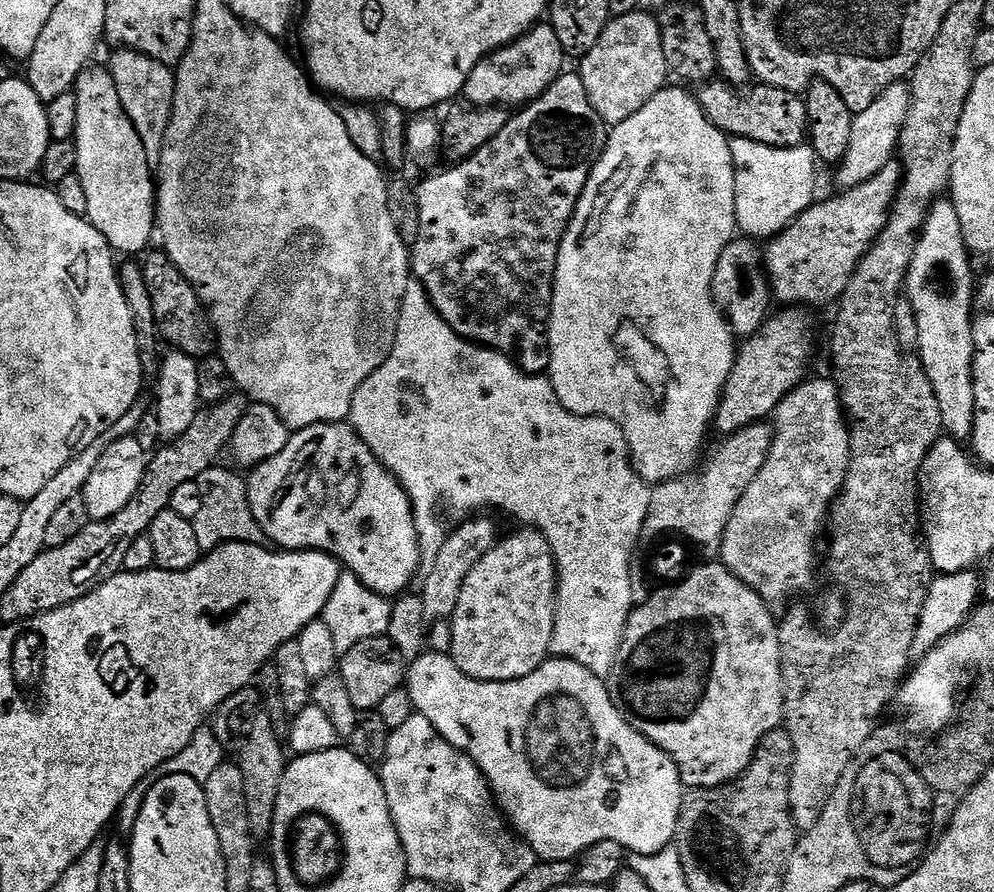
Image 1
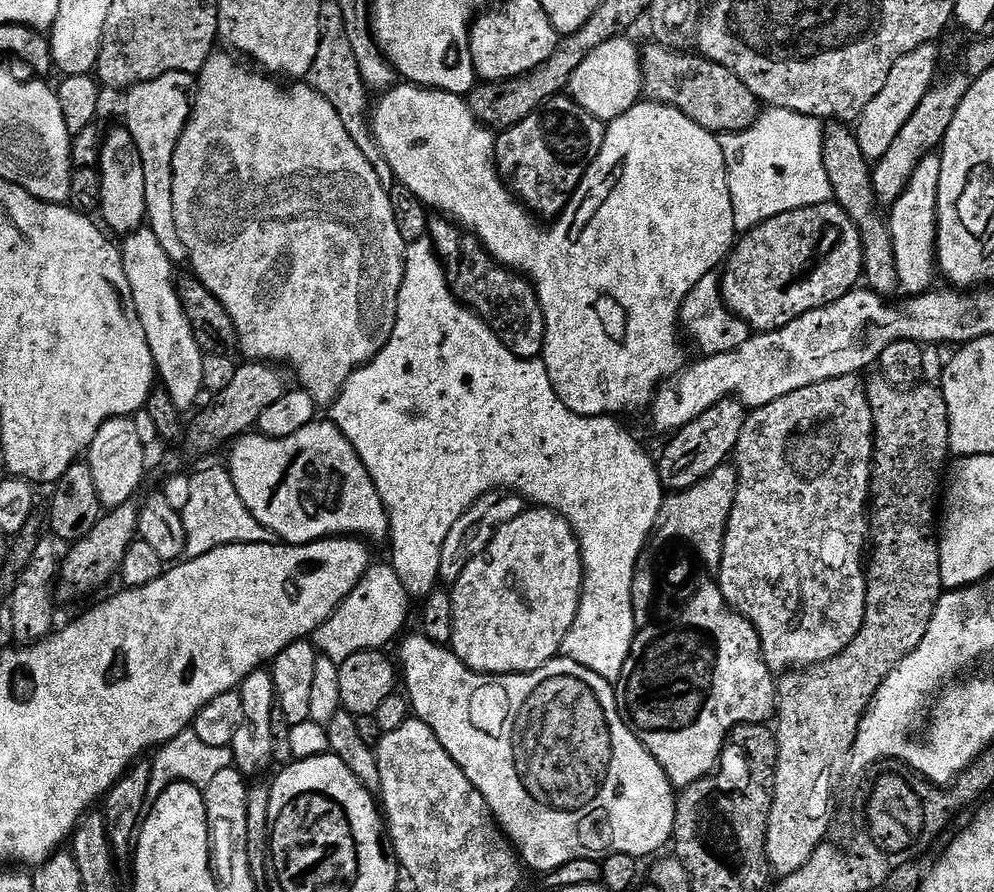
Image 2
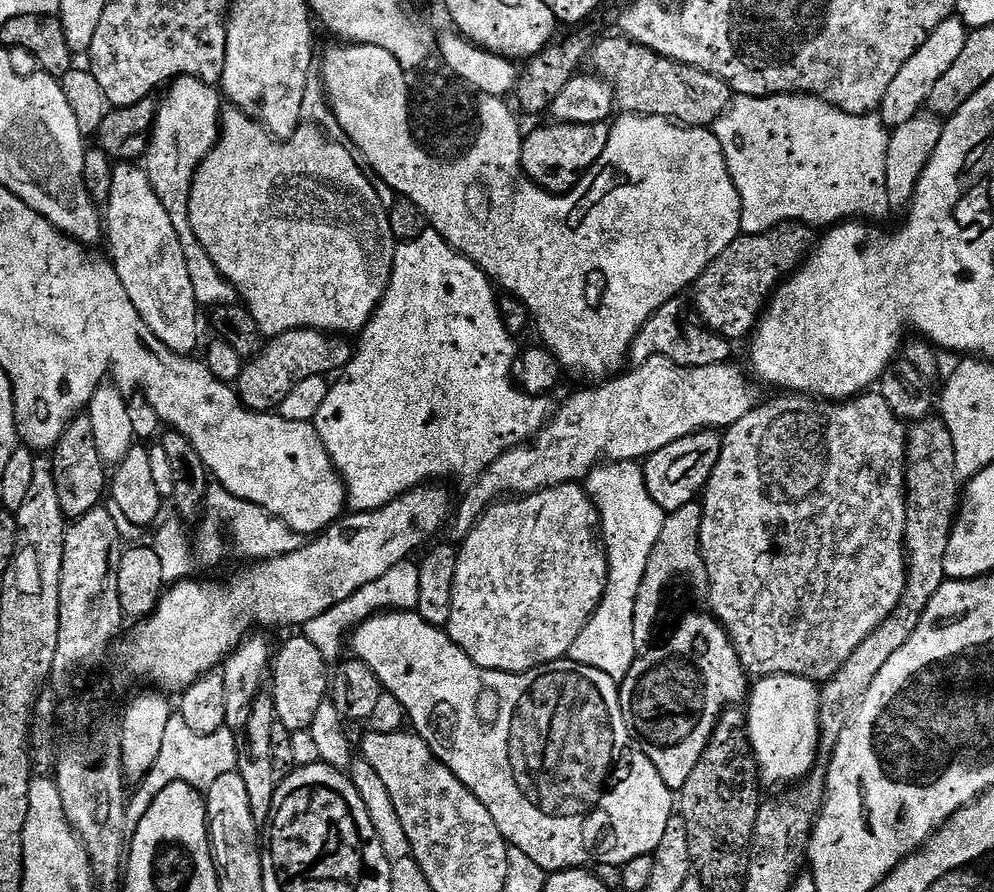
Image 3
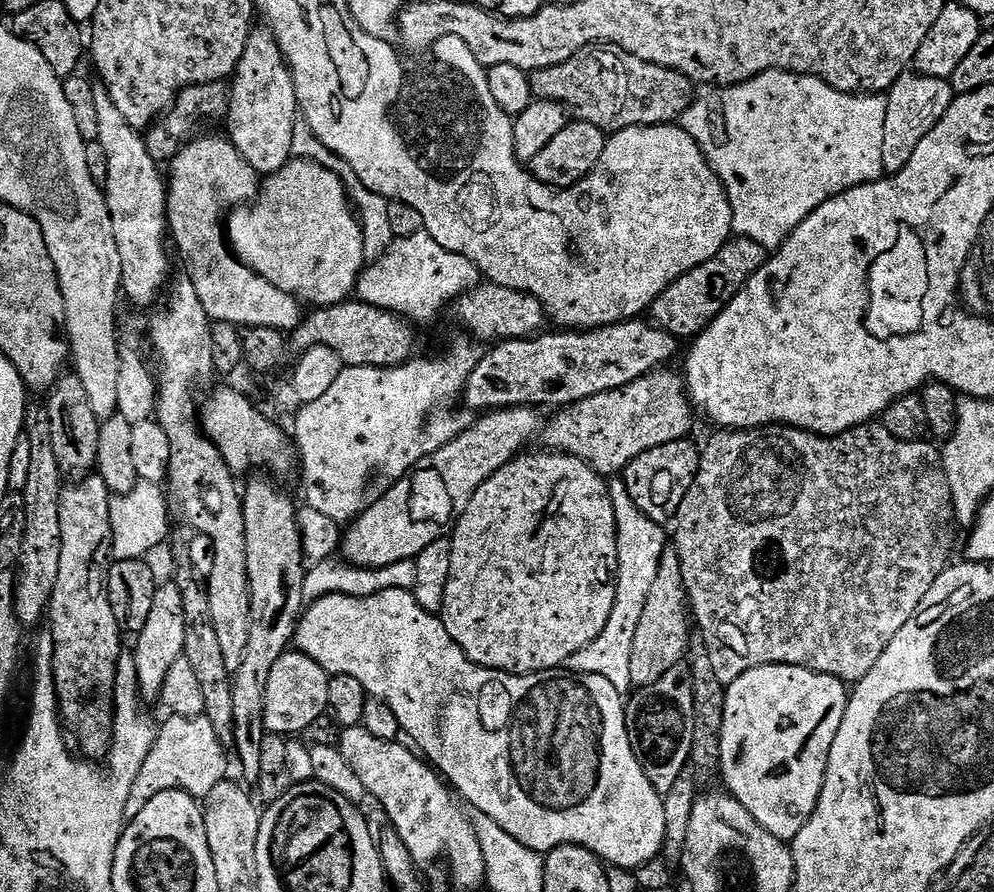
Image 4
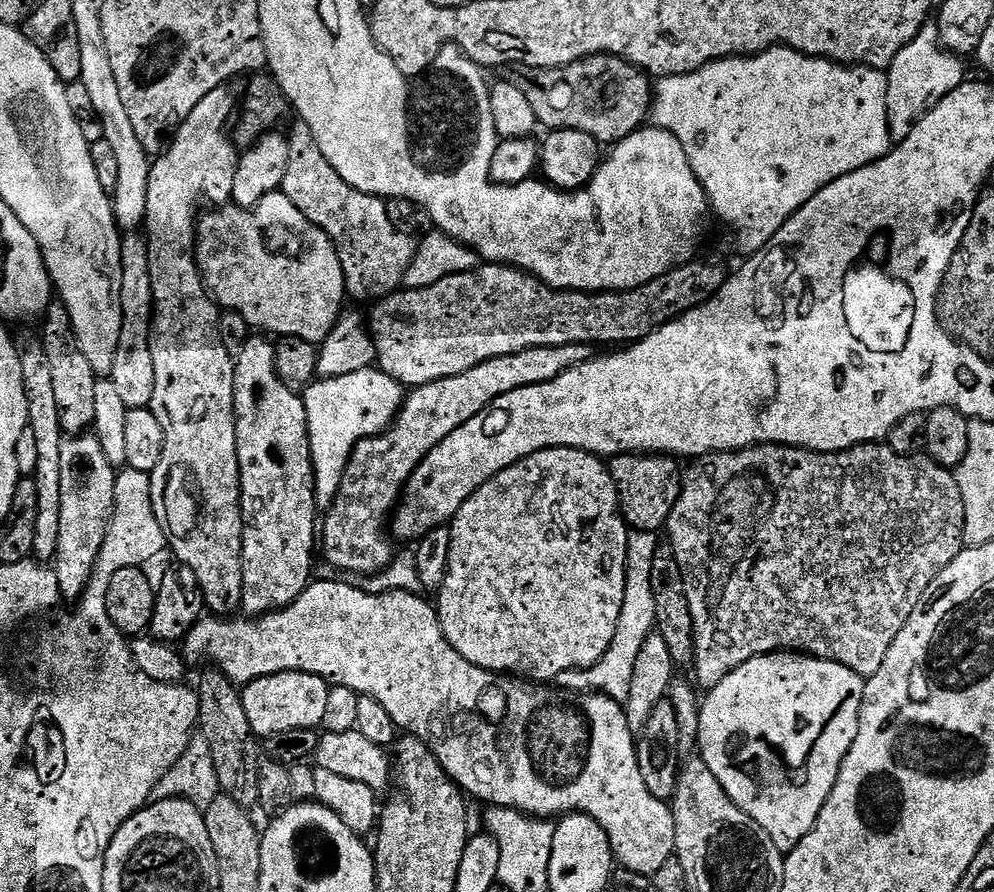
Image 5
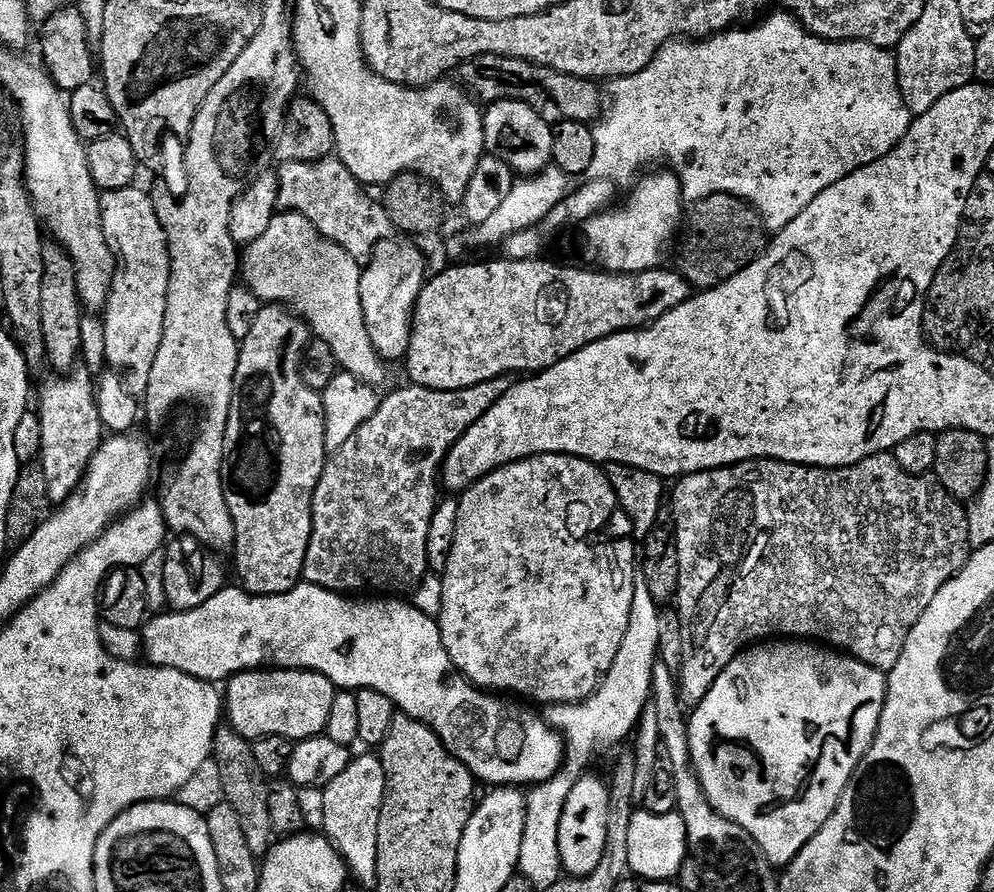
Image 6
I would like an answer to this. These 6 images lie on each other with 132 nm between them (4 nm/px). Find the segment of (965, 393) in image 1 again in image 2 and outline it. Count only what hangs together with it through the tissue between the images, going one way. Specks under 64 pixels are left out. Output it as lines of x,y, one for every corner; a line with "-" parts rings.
939,155
922,158
914,178
906,186
887,217
888,229
894,246
894,262
898,266
900,287
909,297
919,296
933,287
932,279
938,276
936,259
936,211
938,210
938,186
942,178
942,162

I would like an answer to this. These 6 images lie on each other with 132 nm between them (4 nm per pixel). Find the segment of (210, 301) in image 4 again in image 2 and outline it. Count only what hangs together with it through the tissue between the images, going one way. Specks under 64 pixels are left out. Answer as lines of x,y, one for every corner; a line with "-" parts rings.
190,72
162,74
150,82
135,84
124,96
123,127
127,128
138,154
142,157
142,175
146,178
146,227
154,230
162,250
172,259
173,265
188,264
188,251
178,238
174,223
174,150
182,138
182,130
192,113
194,76

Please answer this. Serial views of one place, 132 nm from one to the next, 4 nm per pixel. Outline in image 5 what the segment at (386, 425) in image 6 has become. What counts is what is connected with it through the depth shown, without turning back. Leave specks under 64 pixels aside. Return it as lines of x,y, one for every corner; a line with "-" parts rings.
571,344
570,346
542,346
522,350
518,354
506,354
502,358
490,358
490,362
482,362
482,366
474,366
474,370
466,370
466,374
454,374
454,378
442,378
438,382
430,382
413,387
404,397
404,405
400,407
400,413
389,424
386,431
379,436
371,436
354,446
354,450
348,459
346,470
342,474
342,486
338,486
338,494
334,498
332,507
327,509
322,520
322,552
324,548
324,560
332,568
338,568
344,572
352,572
351,575
376,574
385,570
392,564
394,557
393,537
386,525
390,517
396,511
408,480
414,474
414,470
458,426
470,422
490,402
502,398
502,394
510,394
514,390
522,390
526,386
538,386
542,382
550,382
558,378
566,370
577,368
594,356
593,349
587,344

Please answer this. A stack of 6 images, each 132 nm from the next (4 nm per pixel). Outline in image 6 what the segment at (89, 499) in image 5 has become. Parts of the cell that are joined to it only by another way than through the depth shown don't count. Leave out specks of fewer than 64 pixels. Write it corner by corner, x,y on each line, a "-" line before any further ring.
49,375
49,380
40,388
38,415
42,426
42,450
38,463
45,472
48,499
52,502
63,502
73,496
84,481
94,454
106,439
93,381
76,375

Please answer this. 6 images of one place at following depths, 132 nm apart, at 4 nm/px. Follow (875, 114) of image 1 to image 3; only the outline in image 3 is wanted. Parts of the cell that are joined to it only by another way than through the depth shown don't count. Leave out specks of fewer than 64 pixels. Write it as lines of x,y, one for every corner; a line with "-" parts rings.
947,20
942,22
942,26
938,26
938,30
934,30
934,34
930,34
930,38
926,38
926,42
922,42
918,50
914,50
906,66
902,66
902,70
898,70
894,77
894,82
890,82
890,87
886,89
886,98
882,98
880,103
878,115
885,128
897,128
902,126
902,122
910,122
910,118
921,115
930,98
930,90
934,90
938,78
942,78
942,74
946,74
946,70
950,70
950,66
954,66
954,61
962,55
969,31
963,20

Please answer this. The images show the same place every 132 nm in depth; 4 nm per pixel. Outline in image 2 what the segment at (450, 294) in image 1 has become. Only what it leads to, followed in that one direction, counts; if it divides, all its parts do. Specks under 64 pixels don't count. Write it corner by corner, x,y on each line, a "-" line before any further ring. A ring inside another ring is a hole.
561,94
546,102
530,118
518,122
518,126
505,128
499,133
496,142
496,169
504,184
512,191
521,205
524,204
537,217
555,218
564,211
569,200
576,193
576,187
582,182
586,170
598,158
604,141
605,121
594,118
594,114
586,114
582,106
572,101
571,96
-
447,218
433,219
428,225
428,236
457,300
490,326
515,356
537,359
544,351
544,315
532,281
519,271
497,264
471,232

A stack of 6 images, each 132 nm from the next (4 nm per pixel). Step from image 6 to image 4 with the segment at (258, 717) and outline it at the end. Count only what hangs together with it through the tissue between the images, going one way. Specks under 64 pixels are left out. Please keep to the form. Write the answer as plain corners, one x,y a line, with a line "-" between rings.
289,650
278,658
270,679
266,682
266,714
264,726
269,733
285,738
301,734
315,721
328,712
328,695
330,677
325,668
318,666
314,658
310,658
299,650

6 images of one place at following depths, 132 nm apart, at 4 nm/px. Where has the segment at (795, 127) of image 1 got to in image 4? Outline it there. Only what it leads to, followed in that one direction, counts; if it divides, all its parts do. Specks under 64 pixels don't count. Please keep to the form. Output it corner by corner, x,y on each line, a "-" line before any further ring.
594,44
582,50
578,50
578,54
574,54
574,58
566,58
566,62
562,62
558,66
546,66
545,68
539,68
530,76
532,82
532,95
538,100
549,100
550,102
558,102
564,105
565,108
571,110
574,113
576,120
585,120
590,122
594,126
598,126
598,130
602,130
606,134
614,132
621,132
622,130
630,130
631,128
653,128
659,124
676,124
680,117
694,99
694,82
690,78
683,76
681,72
675,72
669,68
663,68
657,64
651,64
646,62
642,58
638,58
634,54
630,54
626,50
617,48
615,44

